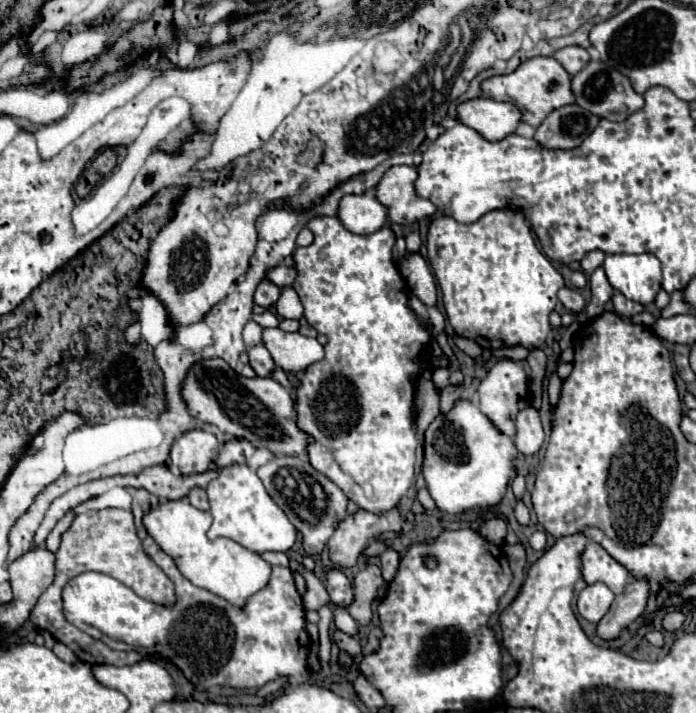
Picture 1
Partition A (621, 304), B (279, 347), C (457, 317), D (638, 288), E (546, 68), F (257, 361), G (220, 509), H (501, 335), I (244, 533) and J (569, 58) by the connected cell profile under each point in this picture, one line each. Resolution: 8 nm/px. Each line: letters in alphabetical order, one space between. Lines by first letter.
A
B
C H
D
E
F
G I
J

